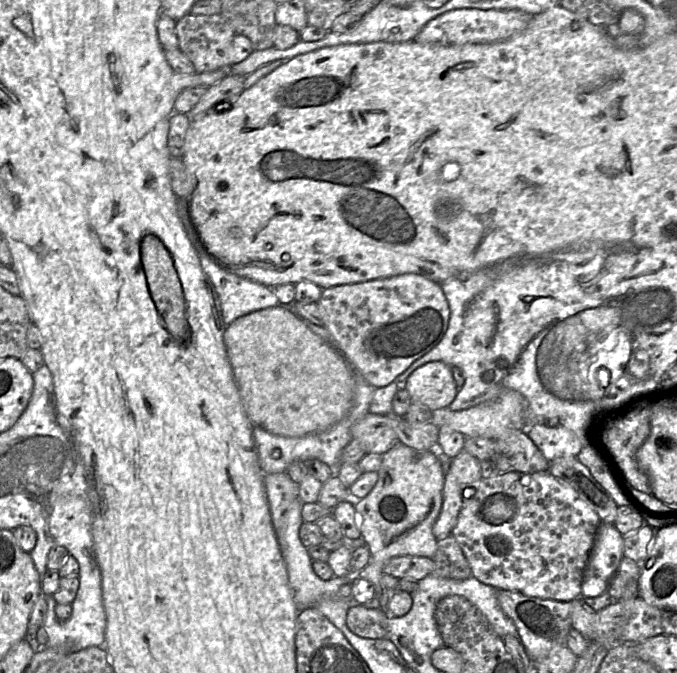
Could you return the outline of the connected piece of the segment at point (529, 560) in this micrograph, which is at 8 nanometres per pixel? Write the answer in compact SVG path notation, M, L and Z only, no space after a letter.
M500 472L489 478L481 478L477 485L467 488L464 491L462 508L458 515L452 535L456 539L465 555L473 576L496 589L518 591L531 597L540 597L558 601L572 601L581 597L581 587L585 570L589 558L587 551L591 539L596 531L601 527L601 519L598 514L578 495L569 485L561 482L550 472L520 473L520 472Z

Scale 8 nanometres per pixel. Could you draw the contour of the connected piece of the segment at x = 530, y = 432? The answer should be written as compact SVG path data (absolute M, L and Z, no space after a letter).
M533 422L524 431L549 462L557 458L577 457L585 446L572 431L561 425L547 427L541 422Z

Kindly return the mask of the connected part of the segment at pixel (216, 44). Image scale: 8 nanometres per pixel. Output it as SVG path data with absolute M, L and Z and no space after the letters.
M188 13L176 21L179 49L192 62L196 74L229 68L232 59L232 41L236 33L221 14L194 15Z

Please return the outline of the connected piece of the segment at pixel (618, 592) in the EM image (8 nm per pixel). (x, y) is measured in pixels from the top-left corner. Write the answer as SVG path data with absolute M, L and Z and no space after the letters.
M623 556L607 590L613 602L639 595L640 574L638 562Z

